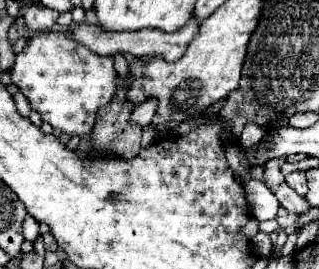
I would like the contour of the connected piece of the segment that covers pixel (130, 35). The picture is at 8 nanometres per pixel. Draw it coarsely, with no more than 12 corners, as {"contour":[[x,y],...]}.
{"contour":[[195,17],[179,31],[71,29],[97,55],[163,55],[177,61],[199,33]]}

